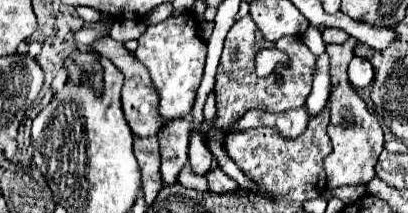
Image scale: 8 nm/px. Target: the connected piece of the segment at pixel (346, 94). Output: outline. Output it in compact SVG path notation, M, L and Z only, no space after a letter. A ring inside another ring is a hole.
M347 38L343 44L327 44L325 54L329 56L329 74L331 74L331 94L329 94L329 138L333 142L333 152L323 160L327 172L327 186L337 188L343 184L367 184L375 174L373 166L377 164L377 154L383 150L383 128L379 118L369 112L365 100L349 86L347 66L353 60L353 46L357 38Z

